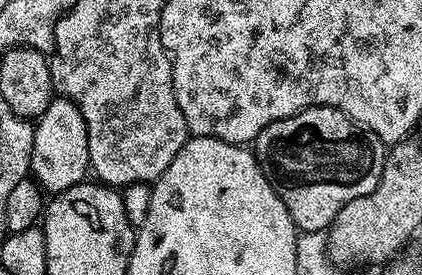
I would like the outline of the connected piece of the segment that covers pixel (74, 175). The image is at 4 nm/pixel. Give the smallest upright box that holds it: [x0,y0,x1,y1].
[30,98,90,194]

